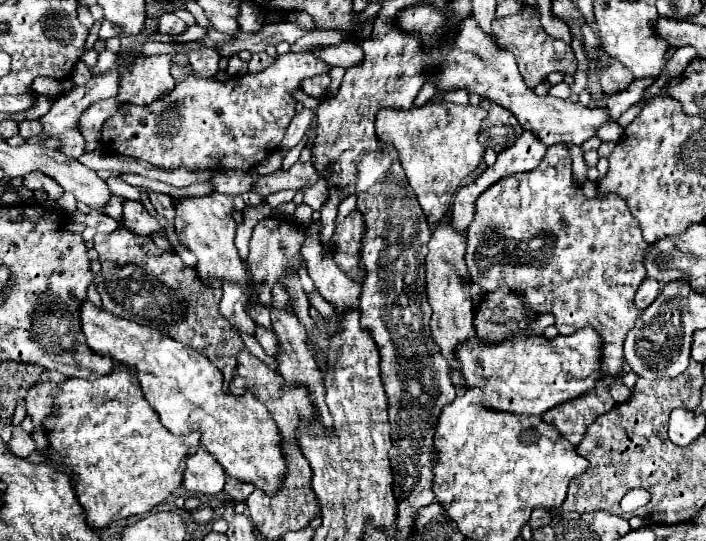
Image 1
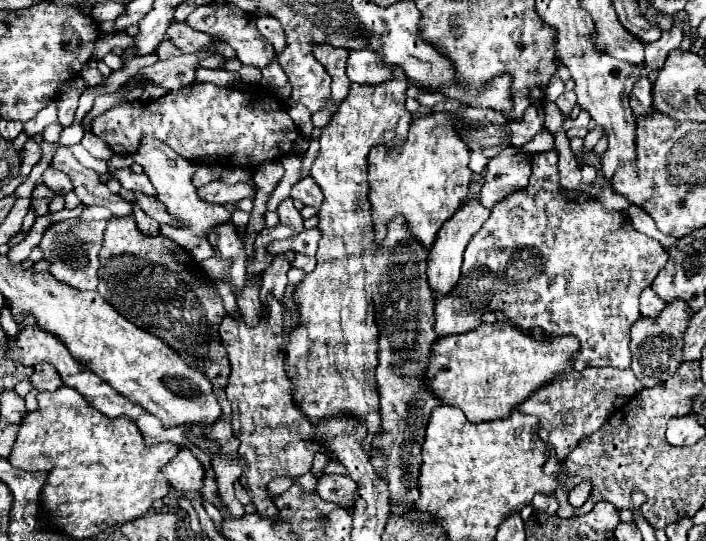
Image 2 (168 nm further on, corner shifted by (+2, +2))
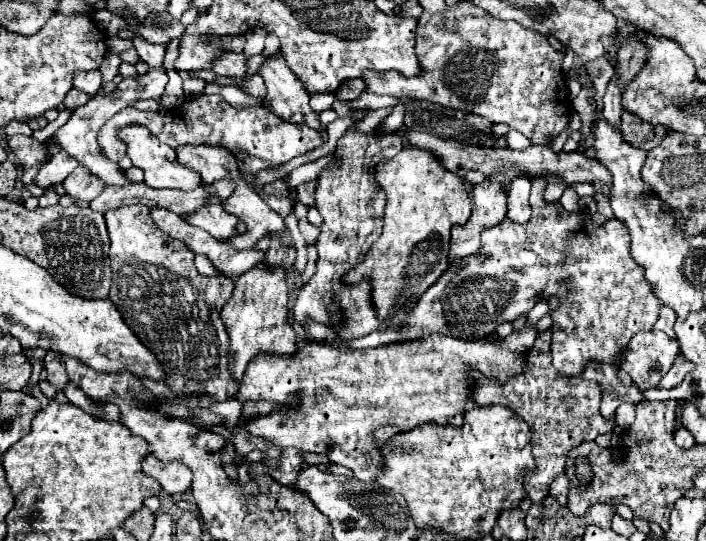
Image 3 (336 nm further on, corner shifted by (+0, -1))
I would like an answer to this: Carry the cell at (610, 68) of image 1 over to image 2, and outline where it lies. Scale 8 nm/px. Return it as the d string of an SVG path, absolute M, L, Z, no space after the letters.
M642 76L642 80L636 82L632 96L630 96L630 106L636 116L650 114L650 110L652 110L652 94L650 92L652 92L652 82L646 76Z

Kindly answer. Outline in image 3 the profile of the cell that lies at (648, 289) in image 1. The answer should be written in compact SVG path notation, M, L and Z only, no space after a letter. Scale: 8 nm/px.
M662 305L662 307L660 307L660 319L654 323L654 327L652 327L652 329L660 329L660 331L664 331L666 335L674 337L674 331L672 331L674 321L676 321L674 311L672 311L670 307L664 307L664 305Z

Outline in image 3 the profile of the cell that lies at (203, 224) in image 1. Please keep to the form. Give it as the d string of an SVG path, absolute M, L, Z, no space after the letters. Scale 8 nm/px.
M128 125L120 131L120 139L126 141L128 145L128 157L132 159L134 167L140 167L144 171L144 183L150 187L166 187L166 189L182 189L182 191L192 191L200 187L202 179L200 173L196 173L190 167L184 167L176 161L176 151L168 147L166 143L158 141L146 127L142 125Z

